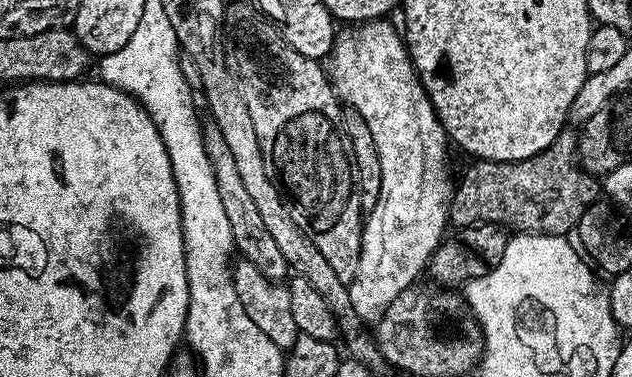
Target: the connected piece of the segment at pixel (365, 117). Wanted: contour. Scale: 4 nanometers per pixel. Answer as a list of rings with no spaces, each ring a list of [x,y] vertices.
[[[387,18],[371,19],[369,23],[358,23],[349,26],[347,29],[339,32],[338,38],[332,45],[332,53],[330,56],[330,64],[332,63],[330,78],[332,87],[336,90],[336,97],[341,104],[353,107],[358,113],[362,113],[362,121],[366,121],[366,125],[370,129],[370,137],[374,137],[374,149],[376,150],[376,159],[380,162],[382,169],[382,181],[380,182],[380,195],[376,198],[376,207],[365,218],[364,232],[362,233],[362,249],[358,257],[358,269],[356,276],[348,284],[348,292],[350,293],[350,305],[354,305],[354,313],[358,313],[358,317],[364,320],[365,324],[373,325],[380,318],[385,318],[386,312],[391,305],[407,287],[413,286],[417,282],[419,275],[425,274],[428,262],[432,260],[432,254],[436,252],[442,240],[445,238],[446,232],[444,227],[449,226],[448,222],[448,205],[452,198],[454,190],[453,180],[448,180],[448,147],[450,148],[450,140],[444,134],[444,127],[440,123],[440,119],[436,116],[436,111],[432,108],[432,102],[429,101],[428,95],[424,92],[424,86],[420,84],[420,77],[416,73],[416,66],[412,64],[412,59],[408,56],[408,48],[402,38],[401,32],[394,24],[388,23]]]

